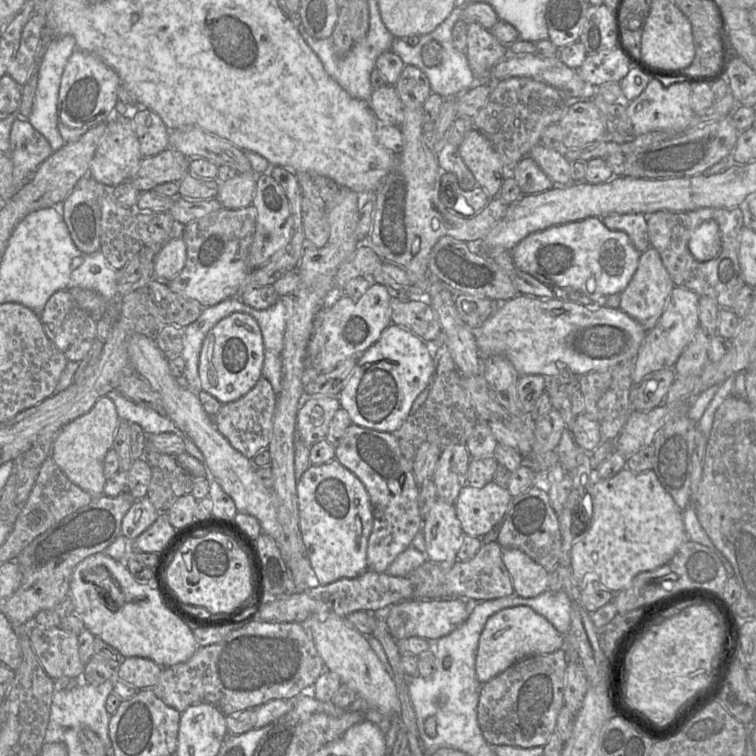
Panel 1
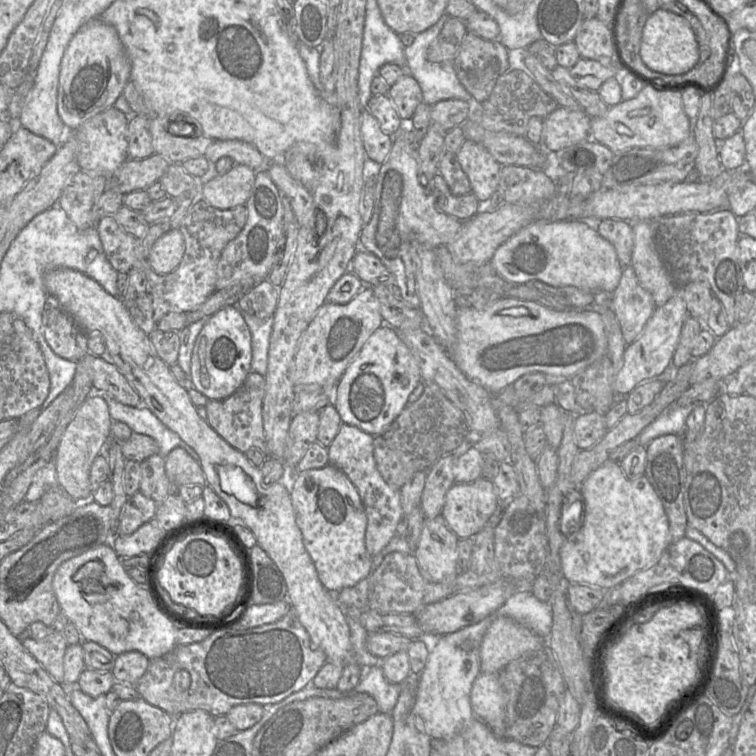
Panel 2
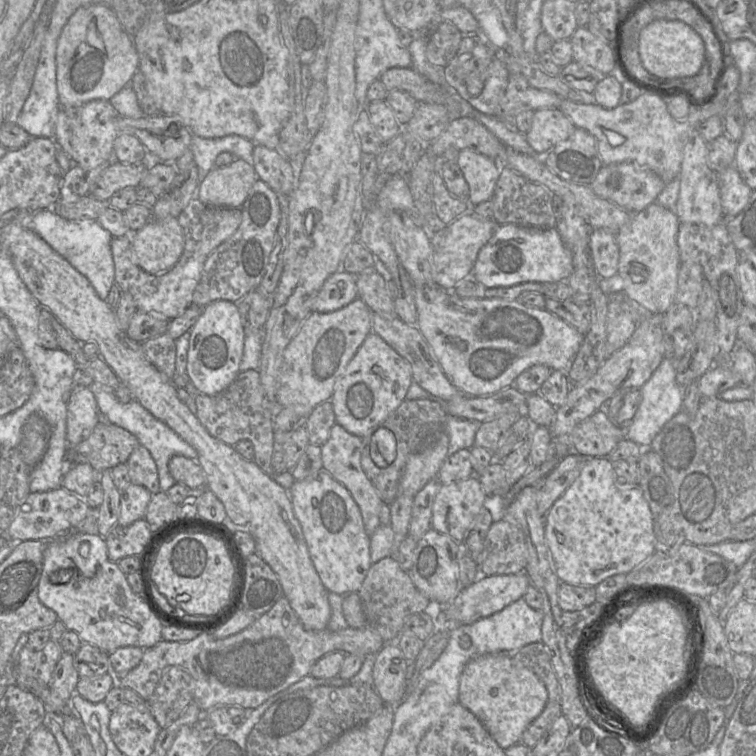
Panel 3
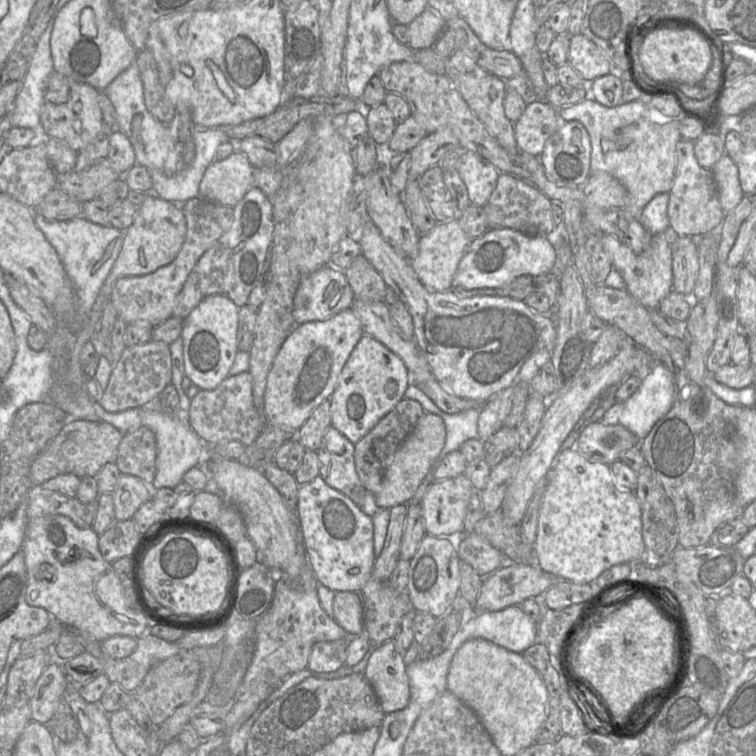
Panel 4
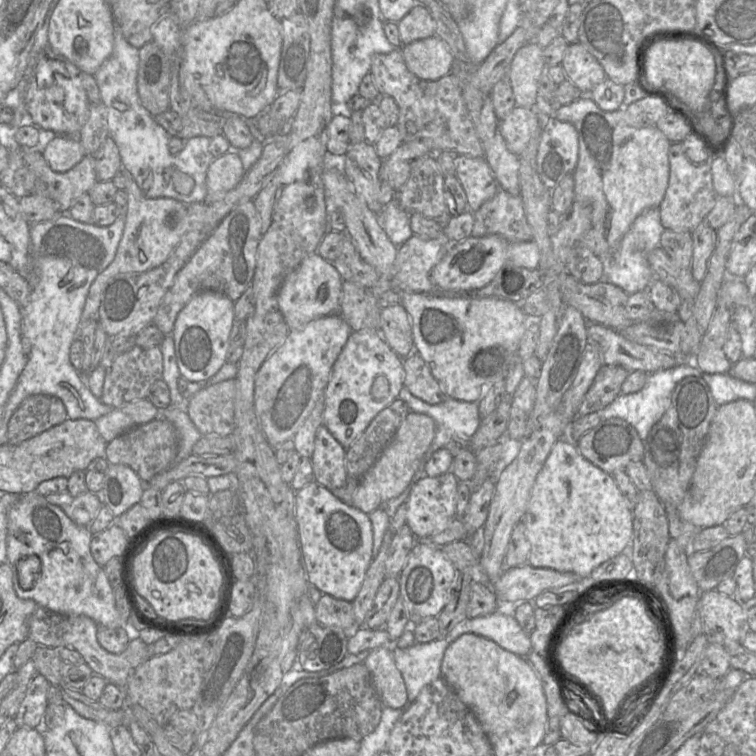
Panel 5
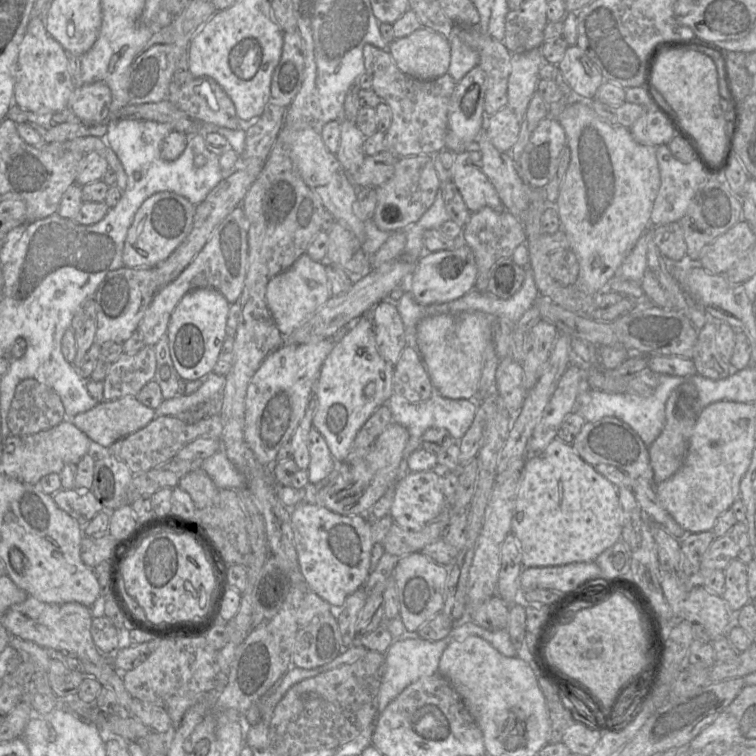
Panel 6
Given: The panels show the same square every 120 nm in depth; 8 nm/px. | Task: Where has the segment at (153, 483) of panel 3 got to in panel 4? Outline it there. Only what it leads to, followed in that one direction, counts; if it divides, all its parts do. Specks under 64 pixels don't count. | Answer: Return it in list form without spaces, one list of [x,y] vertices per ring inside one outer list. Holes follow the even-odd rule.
[[[140,427],[123,434],[115,464],[122,474],[135,476],[151,487],[156,475],[157,446],[154,432]]]

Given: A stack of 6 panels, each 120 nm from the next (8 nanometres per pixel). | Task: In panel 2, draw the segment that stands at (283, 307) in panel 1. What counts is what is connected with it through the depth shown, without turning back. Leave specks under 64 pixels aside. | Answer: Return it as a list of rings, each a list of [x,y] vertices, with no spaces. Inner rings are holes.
[[[242,312],[251,333],[251,371],[265,376],[268,366],[268,350],[272,333],[273,315],[260,319]]]

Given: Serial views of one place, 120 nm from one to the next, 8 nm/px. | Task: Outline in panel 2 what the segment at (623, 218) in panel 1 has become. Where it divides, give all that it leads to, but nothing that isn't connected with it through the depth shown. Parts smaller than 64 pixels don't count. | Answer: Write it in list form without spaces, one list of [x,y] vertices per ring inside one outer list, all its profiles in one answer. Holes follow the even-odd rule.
[[[604,219],[599,221],[596,231],[614,246],[620,265],[629,266],[633,249],[632,224],[625,220]]]

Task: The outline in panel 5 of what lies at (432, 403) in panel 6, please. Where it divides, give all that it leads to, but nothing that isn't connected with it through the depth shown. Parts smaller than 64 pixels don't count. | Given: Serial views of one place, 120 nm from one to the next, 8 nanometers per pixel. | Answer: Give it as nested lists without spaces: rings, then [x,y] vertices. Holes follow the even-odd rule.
[[[405,386],[400,390],[399,398],[407,403],[411,412],[427,414],[436,423],[435,437],[425,454],[425,459],[444,448],[453,436],[470,439],[480,425],[481,417],[477,402],[448,398],[439,404],[428,404],[414,396]]]

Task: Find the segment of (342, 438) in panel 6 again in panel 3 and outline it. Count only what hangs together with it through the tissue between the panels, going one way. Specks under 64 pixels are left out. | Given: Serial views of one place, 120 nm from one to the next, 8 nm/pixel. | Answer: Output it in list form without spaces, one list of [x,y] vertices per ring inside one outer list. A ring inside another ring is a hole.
[[[371,332],[335,383],[330,401],[336,423],[356,436],[365,437],[406,399],[412,382],[410,363],[378,334]]]

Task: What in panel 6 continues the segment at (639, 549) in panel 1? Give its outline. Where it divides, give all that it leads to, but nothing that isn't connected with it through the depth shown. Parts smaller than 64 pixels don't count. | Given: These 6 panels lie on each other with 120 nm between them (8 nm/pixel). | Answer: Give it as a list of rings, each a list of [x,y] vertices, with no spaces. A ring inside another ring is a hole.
[[[556,437],[542,452],[526,458],[511,522],[511,533],[519,544],[523,568],[593,562],[621,539],[622,529],[623,510],[617,487],[587,463],[572,444]]]

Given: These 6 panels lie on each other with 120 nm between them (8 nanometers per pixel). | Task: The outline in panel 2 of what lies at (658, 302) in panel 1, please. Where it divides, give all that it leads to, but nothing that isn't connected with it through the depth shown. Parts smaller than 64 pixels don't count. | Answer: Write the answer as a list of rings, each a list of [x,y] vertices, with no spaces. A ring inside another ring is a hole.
[[[631,265],[623,268],[611,308],[626,345],[636,340],[656,309],[652,295],[640,285]]]

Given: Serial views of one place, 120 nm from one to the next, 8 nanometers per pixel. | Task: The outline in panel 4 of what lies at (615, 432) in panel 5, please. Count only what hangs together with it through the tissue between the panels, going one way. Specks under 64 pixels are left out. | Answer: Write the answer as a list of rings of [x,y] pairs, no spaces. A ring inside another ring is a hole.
[[[600,421],[589,424],[580,433],[576,449],[591,462],[611,465],[620,454],[641,441],[621,424],[605,425]]]

